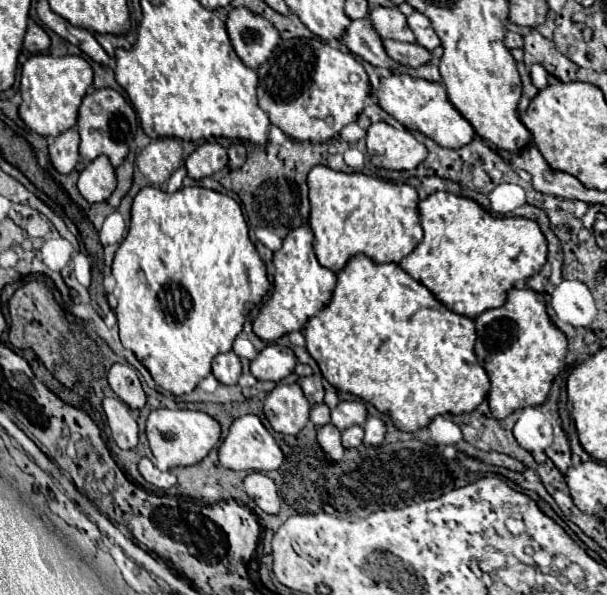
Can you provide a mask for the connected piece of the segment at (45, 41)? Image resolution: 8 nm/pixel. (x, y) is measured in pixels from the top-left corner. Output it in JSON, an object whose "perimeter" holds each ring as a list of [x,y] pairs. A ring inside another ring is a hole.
{"perimeter":[[[30,23],[24,37],[24,49],[30,53],[46,53],[48,47],[50,47],[50,37],[46,35],[46,31],[40,25]]]}

